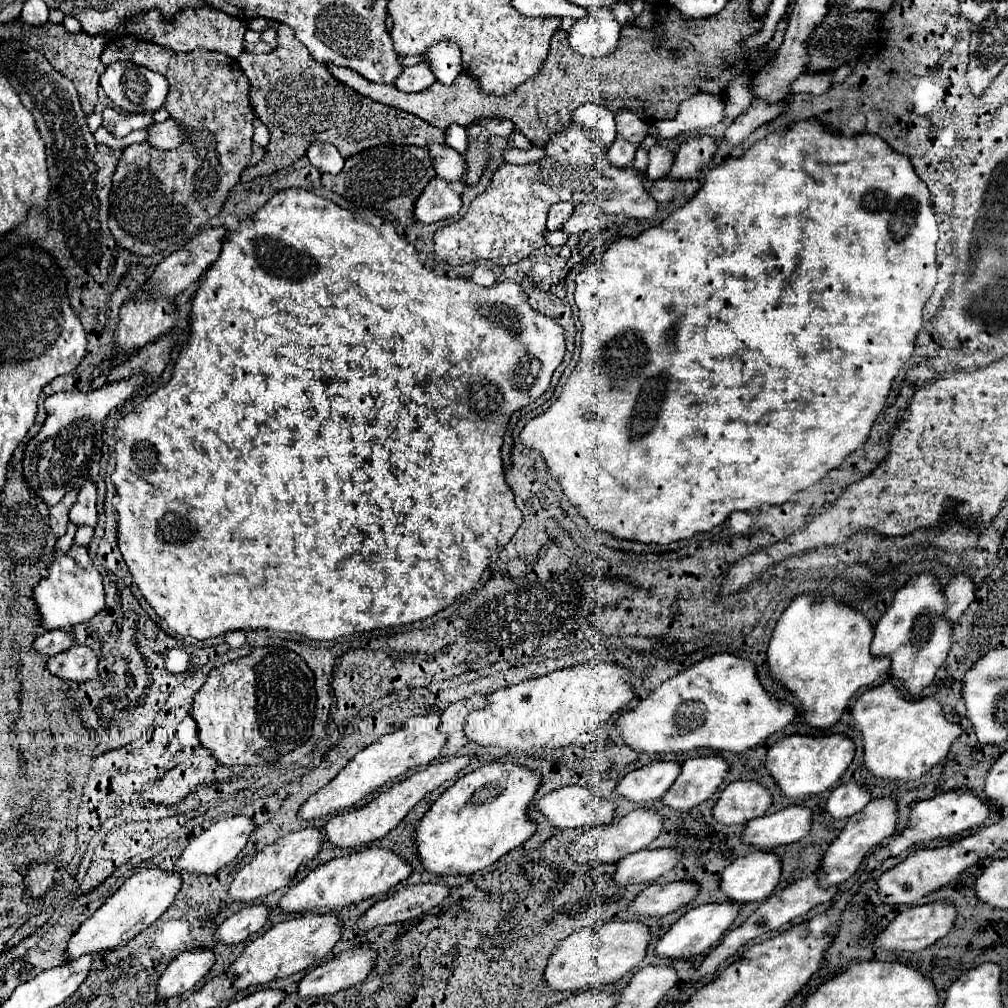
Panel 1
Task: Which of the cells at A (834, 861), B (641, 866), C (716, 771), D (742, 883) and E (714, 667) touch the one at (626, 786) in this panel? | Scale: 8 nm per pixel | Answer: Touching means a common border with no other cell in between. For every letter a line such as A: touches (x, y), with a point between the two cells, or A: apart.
A: apart
B: apart
C: touches (673, 781)
D: apart
E: touches (661, 756)

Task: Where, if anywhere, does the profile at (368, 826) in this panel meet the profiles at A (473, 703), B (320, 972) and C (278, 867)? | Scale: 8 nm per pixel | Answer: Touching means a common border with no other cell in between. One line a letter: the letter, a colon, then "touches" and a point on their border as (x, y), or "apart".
A: touches (447, 756)
B: apart
C: touches (325, 834)

